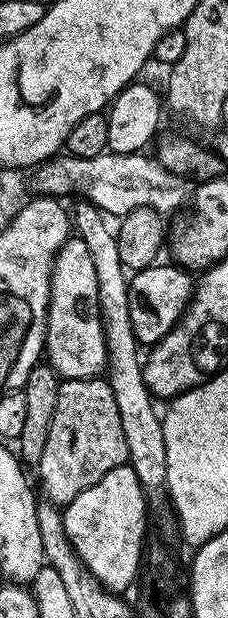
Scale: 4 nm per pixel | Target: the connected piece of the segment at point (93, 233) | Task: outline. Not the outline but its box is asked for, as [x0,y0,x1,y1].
[73,198,168,508]

